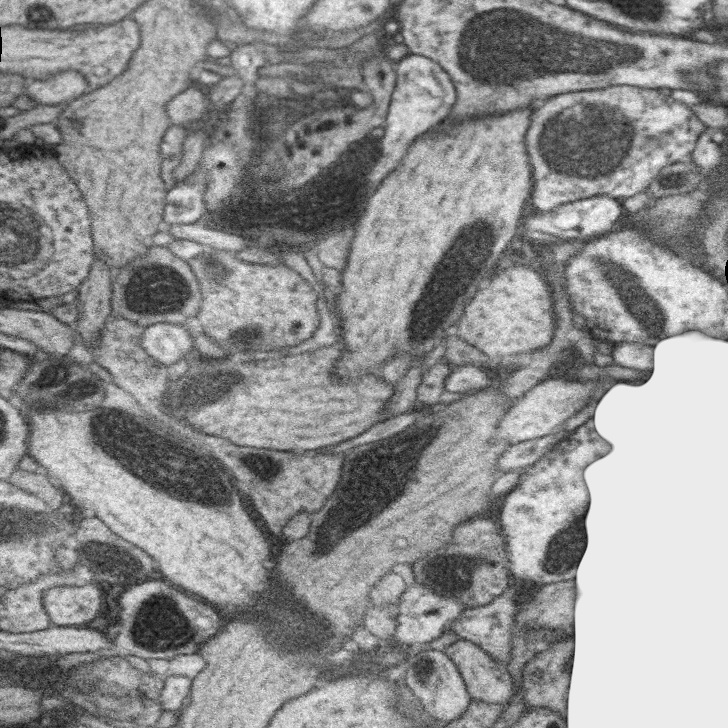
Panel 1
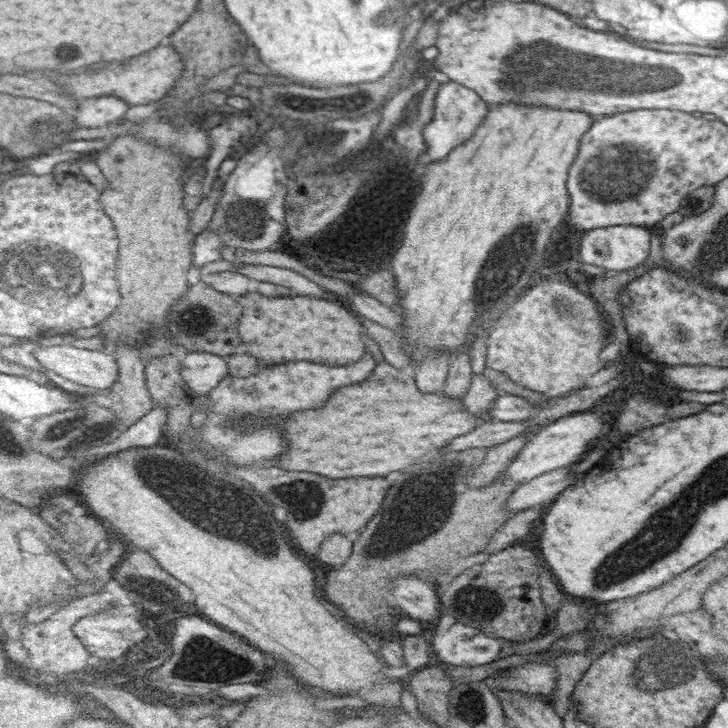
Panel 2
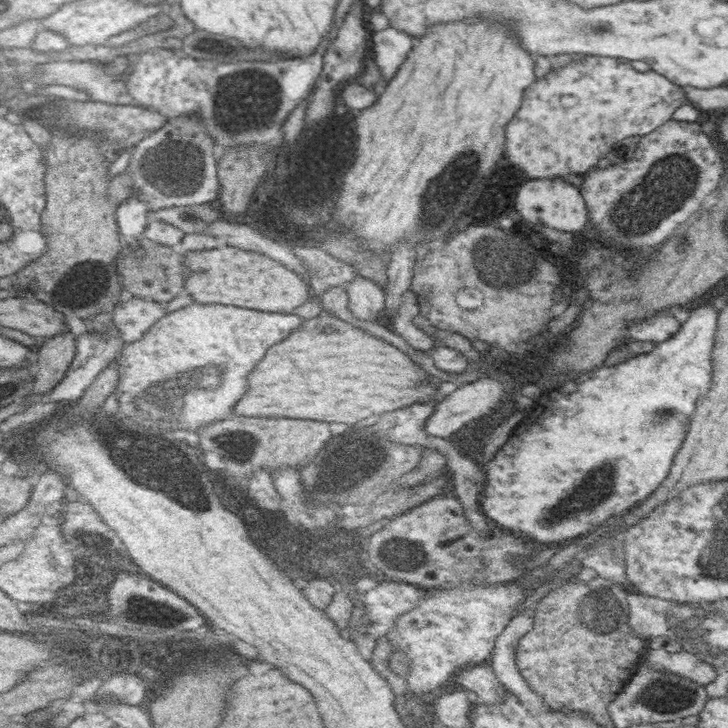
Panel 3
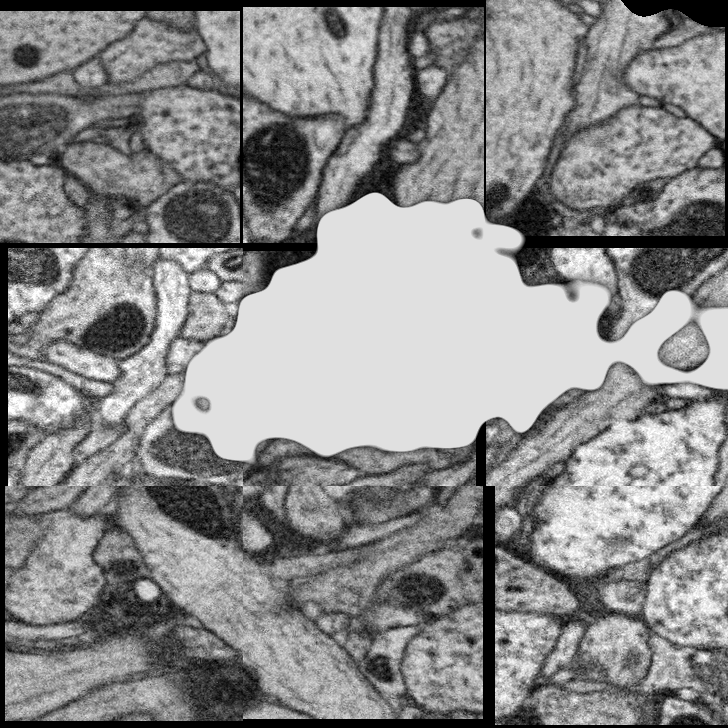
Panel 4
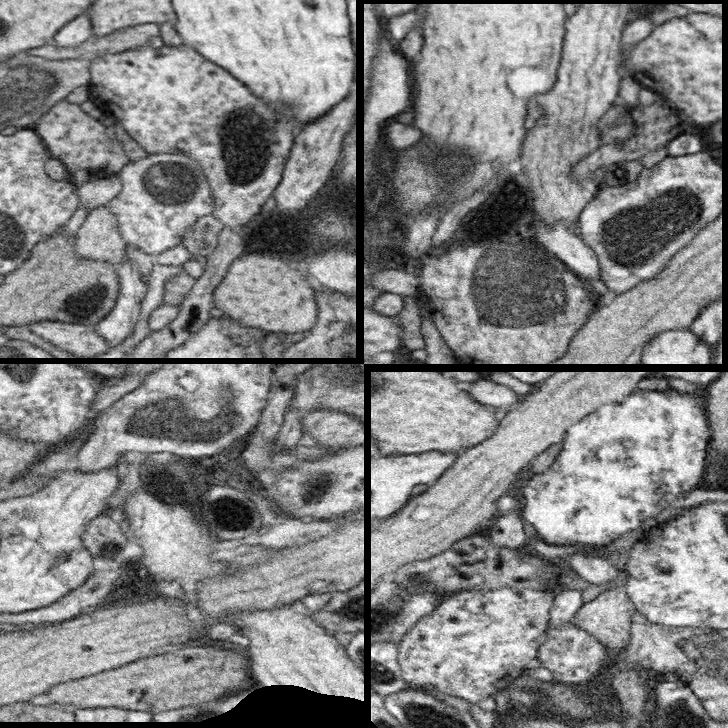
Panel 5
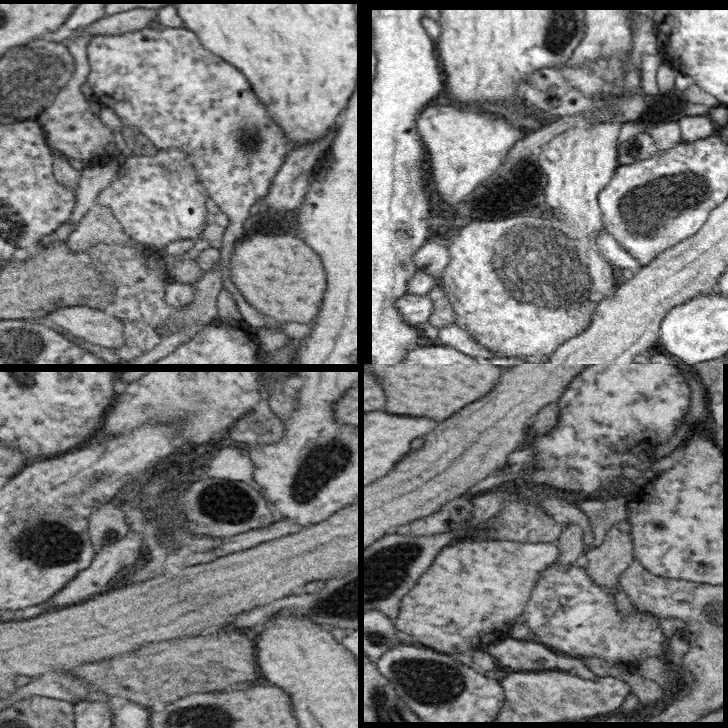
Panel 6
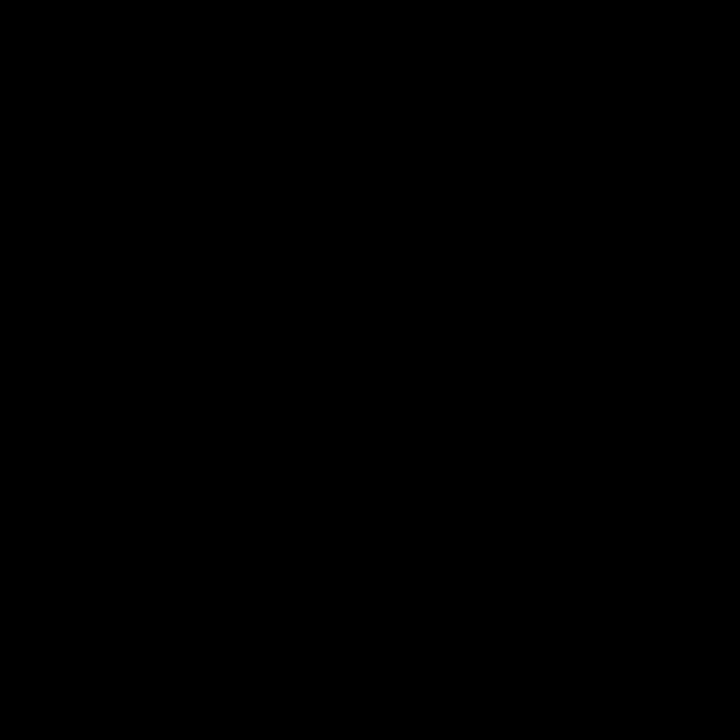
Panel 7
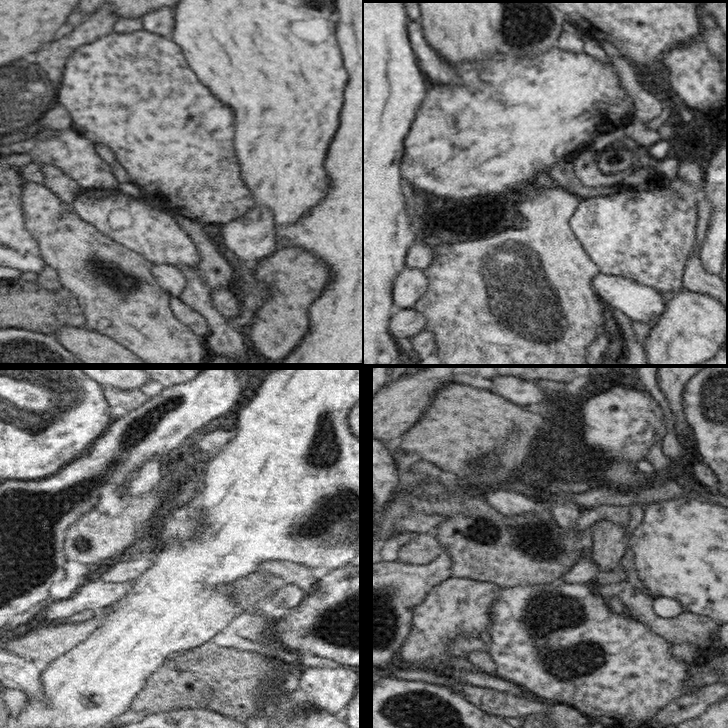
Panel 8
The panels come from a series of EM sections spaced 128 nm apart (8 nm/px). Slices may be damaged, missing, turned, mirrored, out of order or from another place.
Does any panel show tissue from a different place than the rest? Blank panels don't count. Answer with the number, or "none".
none

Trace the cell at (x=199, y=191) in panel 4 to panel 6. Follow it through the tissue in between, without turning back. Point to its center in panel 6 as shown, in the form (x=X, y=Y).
(x=159, y=200)

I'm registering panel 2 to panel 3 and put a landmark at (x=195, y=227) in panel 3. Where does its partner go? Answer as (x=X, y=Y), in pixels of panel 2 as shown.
(x=258, y=278)

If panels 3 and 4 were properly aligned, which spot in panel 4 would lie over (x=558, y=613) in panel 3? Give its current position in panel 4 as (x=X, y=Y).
(x=592, y=659)

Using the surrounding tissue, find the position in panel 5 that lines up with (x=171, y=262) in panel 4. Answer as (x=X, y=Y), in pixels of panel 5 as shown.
(x=142, y=233)

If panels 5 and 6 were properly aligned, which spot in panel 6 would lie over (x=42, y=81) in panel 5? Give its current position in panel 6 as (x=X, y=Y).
(x=52, y=68)

